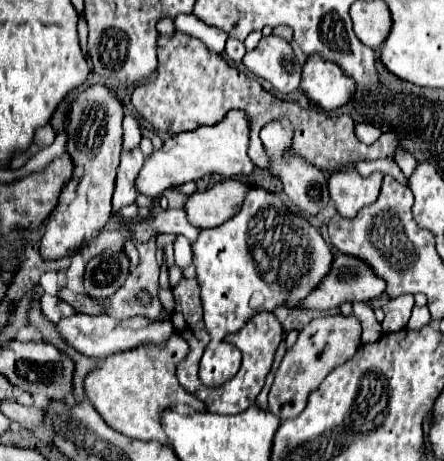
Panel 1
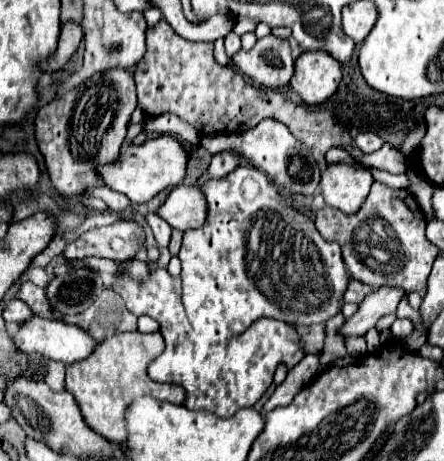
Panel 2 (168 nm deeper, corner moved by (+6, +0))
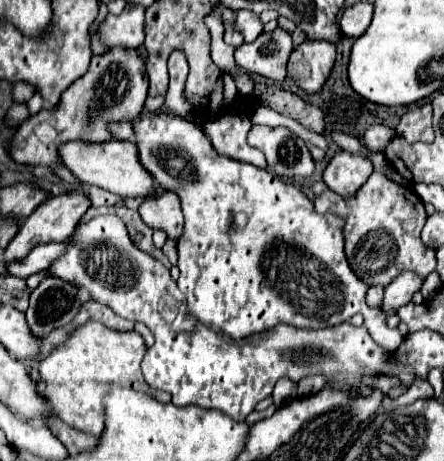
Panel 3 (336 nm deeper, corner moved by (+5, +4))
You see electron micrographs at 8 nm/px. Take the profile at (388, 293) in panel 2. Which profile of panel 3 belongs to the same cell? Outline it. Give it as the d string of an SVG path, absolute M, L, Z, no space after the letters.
M404 271L398 275L384 291L384 303L382 303L382 313L396 313L402 305L410 303L412 295L420 291L424 279L420 279L414 271Z

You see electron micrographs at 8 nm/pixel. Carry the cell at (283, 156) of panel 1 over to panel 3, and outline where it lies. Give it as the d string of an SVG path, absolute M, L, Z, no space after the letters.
M254 125L248 133L248 145L260 149L266 155L268 171L278 177L310 177L314 173L314 161L302 139L288 129L266 129Z

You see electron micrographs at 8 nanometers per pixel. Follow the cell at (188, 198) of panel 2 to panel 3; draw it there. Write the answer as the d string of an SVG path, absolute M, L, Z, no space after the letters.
M172 191L146 197L144 203L138 207L142 221L152 229L162 229L168 239L178 239L182 235L182 209L178 207L178 197Z

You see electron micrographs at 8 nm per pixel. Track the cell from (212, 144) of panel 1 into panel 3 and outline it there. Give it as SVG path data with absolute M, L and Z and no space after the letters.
M70 141L60 145L58 157L62 165L80 181L80 185L96 185L110 193L116 193L120 197L148 197L154 193L154 179L150 173L138 165L138 149L134 149L132 141L102 141L102 143L90 143L90 141Z

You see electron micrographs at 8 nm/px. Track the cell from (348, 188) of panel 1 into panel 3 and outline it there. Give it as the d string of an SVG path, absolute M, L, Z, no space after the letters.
M340 151L332 157L328 167L322 173L322 180L334 193L342 197L352 197L358 187L364 185L364 181L374 171L374 165L370 157L350 151Z

